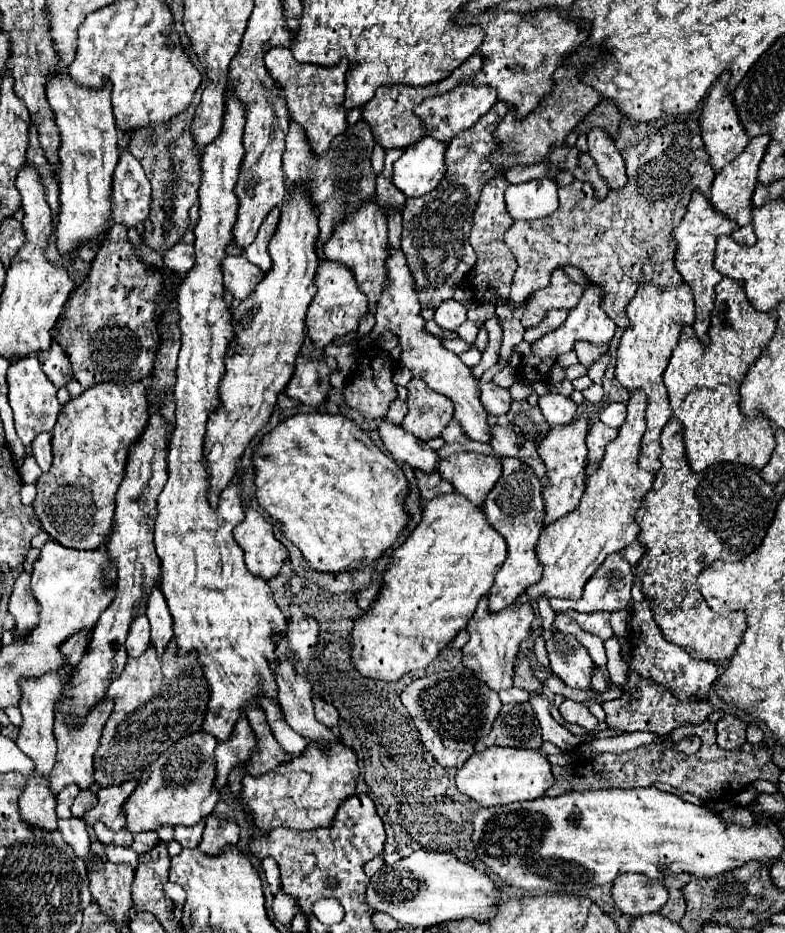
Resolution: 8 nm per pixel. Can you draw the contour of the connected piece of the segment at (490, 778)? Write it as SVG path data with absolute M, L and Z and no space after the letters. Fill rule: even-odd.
M487 747L481 753L473 753L465 765L457 771L457 789L481 807L507 805L515 801L531 801L541 797L553 785L553 773L549 761L533 749L511 747Z

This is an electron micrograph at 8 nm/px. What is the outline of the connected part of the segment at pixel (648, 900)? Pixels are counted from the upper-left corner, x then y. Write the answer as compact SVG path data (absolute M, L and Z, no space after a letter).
M623 873L613 881L613 901L615 905L631 917L659 911L669 893L663 881L651 881L643 875Z

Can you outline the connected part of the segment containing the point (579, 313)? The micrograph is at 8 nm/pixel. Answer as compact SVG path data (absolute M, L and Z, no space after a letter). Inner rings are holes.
M591 283L585 291L583 291L583 297L579 301L579 305L575 309L569 311L567 319L563 321L563 325L551 333L547 333L543 339L535 341L533 343L533 352L529 356L524 356L521 363L520 374L523 378L529 379L529 381L547 381L547 373L555 361L555 357L563 351L571 351L573 349L573 343L575 341L589 341L593 345L609 345L613 335L615 335L615 329L617 325L605 315L605 311L601 309L601 287Z

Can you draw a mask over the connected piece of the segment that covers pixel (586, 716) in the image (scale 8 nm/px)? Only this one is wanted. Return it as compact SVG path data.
M565 699L559 707L561 715L565 717L567 723L577 723L581 727L585 727L587 731L593 731L597 729L597 717L591 715L589 707L585 703L577 703L577 701L571 701L571 699Z

